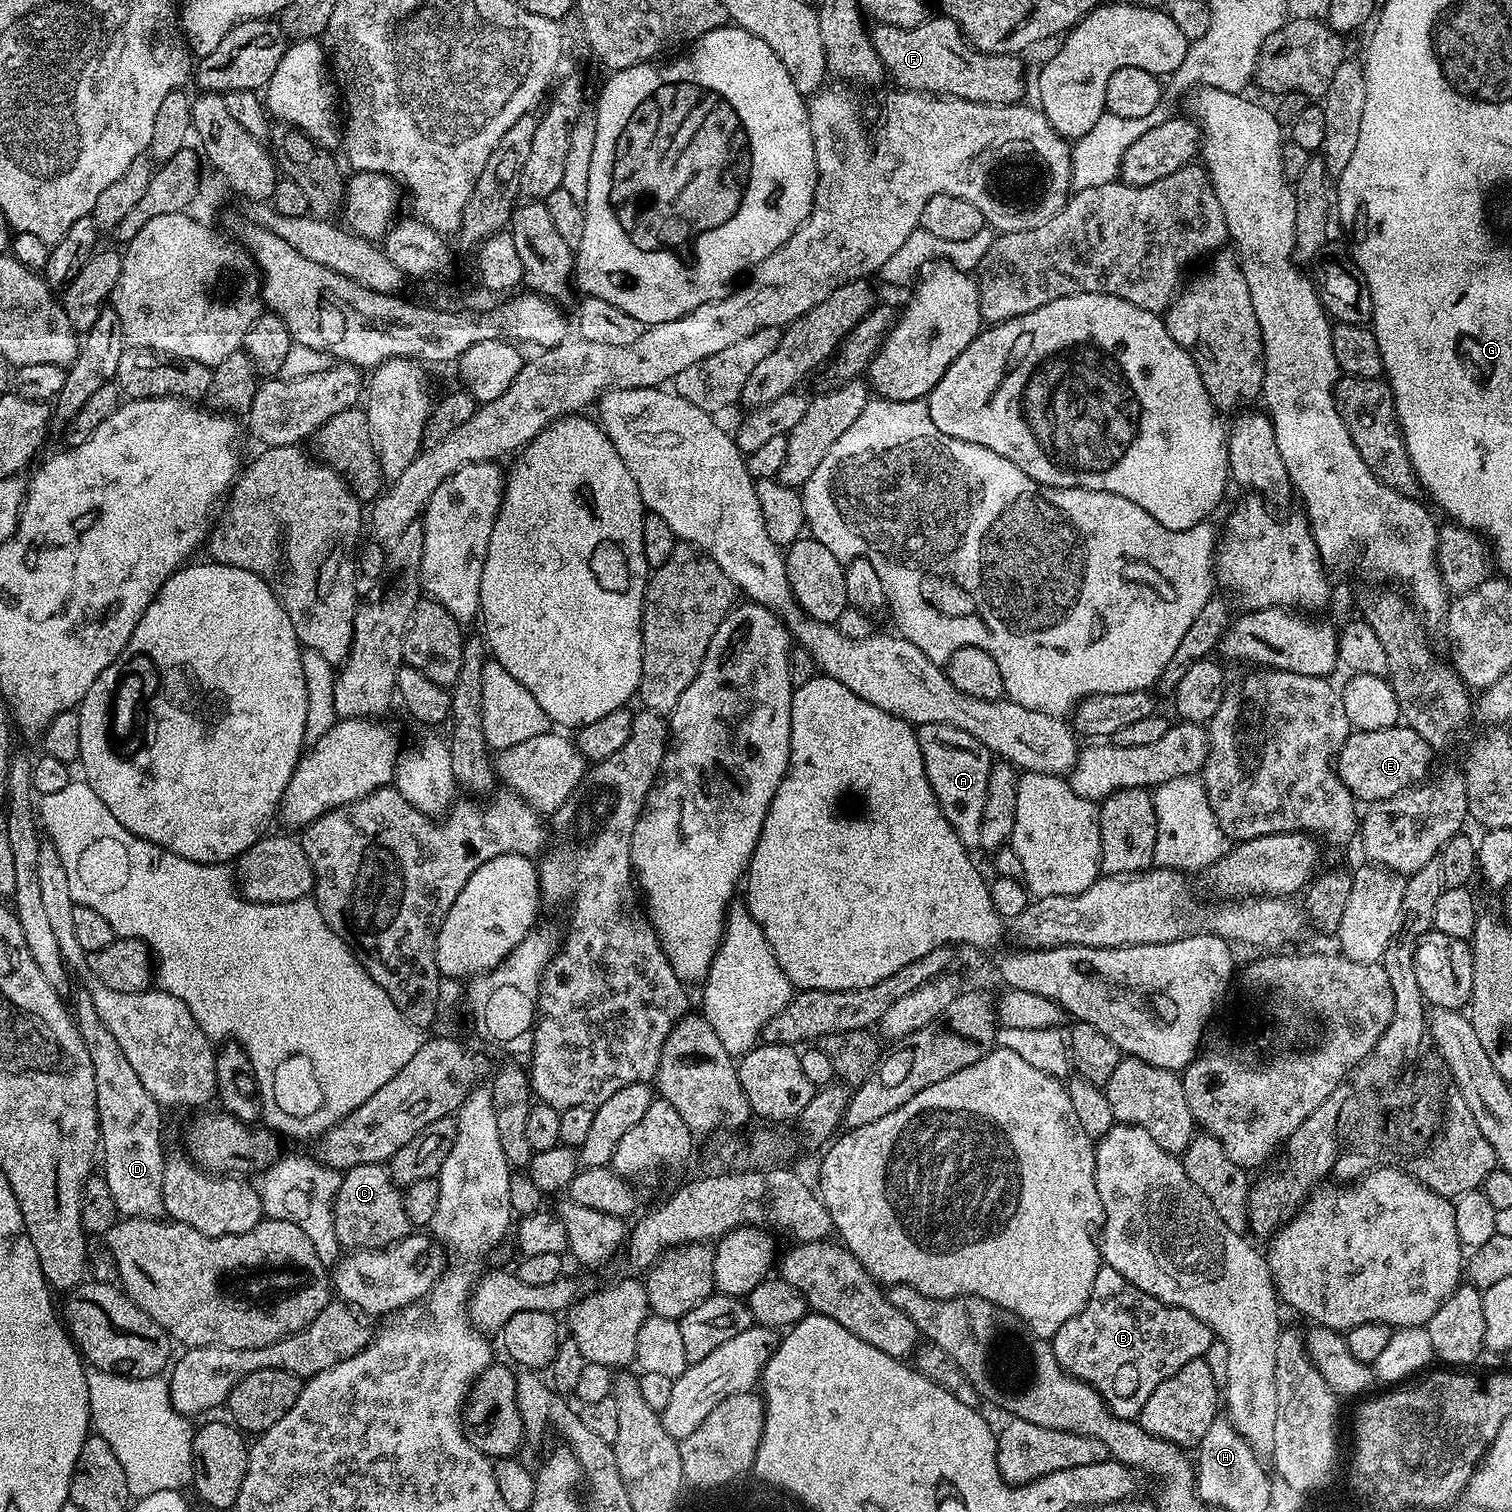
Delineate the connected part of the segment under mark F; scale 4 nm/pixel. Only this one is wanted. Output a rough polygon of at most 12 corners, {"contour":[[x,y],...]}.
{"contour":[[946,14],[877,23],[872,45],[899,87],[1014,104],[1021,57],[973,48]]}

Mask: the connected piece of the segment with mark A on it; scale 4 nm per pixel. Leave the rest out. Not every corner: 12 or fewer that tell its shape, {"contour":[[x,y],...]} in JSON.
{"contour":[[949,724],[916,737],[946,822],[980,848],[993,753]]}

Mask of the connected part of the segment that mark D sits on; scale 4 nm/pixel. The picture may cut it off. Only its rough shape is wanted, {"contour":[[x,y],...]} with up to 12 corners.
{"contour":[[87,991],[102,1175],[121,1217],[165,1215],[162,1106]]}

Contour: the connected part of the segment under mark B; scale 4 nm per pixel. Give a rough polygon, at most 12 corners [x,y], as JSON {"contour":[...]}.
{"contour":[[1102,1266],[1050,1338],[1120,1420],[1214,1333]]}

